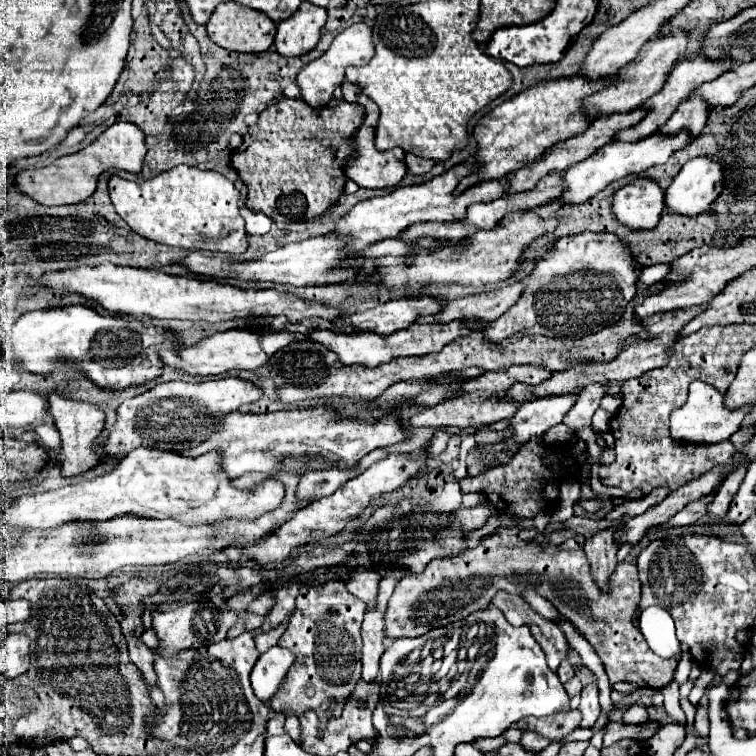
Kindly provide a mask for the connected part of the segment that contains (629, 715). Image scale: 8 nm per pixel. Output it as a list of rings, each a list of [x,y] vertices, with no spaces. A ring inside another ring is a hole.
[[[634,704],[625,712],[623,722],[625,724],[641,724],[649,720],[647,709],[644,706]]]

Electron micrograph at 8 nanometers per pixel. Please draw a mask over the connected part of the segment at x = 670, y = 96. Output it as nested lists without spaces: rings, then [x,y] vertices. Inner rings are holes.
[[[697,54],[697,56],[689,58],[689,60],[679,62],[679,64],[673,68],[673,72],[669,74],[669,80],[667,80],[665,88],[663,88],[659,94],[655,94],[653,98],[649,98],[649,100],[645,102],[645,106],[649,108],[647,116],[645,116],[637,126],[627,128],[627,130],[621,130],[621,132],[617,134],[617,138],[619,138],[619,140],[625,140],[625,142],[635,142],[635,140],[641,140],[641,138],[645,138],[645,136],[651,136],[653,132],[657,132],[657,130],[671,118],[671,114],[677,110],[677,106],[679,106],[683,100],[689,98],[689,94],[693,92],[693,88],[699,88],[701,84],[711,82],[713,78],[721,76],[721,74],[727,72],[729,68],[731,68],[731,60],[709,60],[705,54]]]

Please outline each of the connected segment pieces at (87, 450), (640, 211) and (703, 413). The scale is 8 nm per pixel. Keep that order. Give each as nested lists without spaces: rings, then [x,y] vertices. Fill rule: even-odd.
[[[51,392],[49,394],[49,410],[55,418],[55,424],[61,432],[61,440],[63,440],[63,448],[61,448],[61,456],[63,456],[61,474],[63,476],[85,474],[105,460],[105,454],[97,446],[97,438],[101,436],[101,432],[105,428],[105,414],[95,404],[73,400],[73,398]]]
[[[637,178],[613,196],[613,212],[629,228],[655,228],[665,208],[665,190],[655,180]]]
[[[695,380],[689,386],[687,402],[681,408],[677,408],[677,412],[671,414],[671,436],[675,440],[697,442],[697,444],[715,444],[715,442],[729,440],[729,436],[741,428],[741,422],[743,422],[745,414],[749,412],[749,408],[753,408],[753,402],[749,402],[741,408],[735,408],[735,410],[727,408],[725,396],[717,388],[713,388],[711,384],[705,384],[701,380]]]

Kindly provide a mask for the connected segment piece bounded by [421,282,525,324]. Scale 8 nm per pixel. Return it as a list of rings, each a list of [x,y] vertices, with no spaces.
[[[515,282],[503,288],[487,290],[475,296],[465,296],[451,300],[445,304],[445,308],[435,314],[421,318],[421,322],[453,322],[453,320],[479,320],[479,322],[493,322],[497,320],[503,312],[507,312],[523,294],[525,286],[523,282]]]

